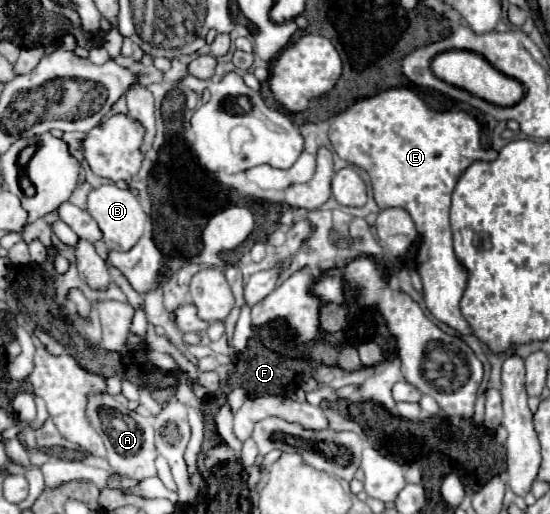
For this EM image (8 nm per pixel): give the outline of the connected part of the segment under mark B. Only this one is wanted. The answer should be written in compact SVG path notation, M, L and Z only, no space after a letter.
M107 183L91 189L87 197L87 211L97 221L105 245L113 251L129 251L141 239L145 225L149 221L149 215L145 213L137 197L129 189L119 189L115 183Z

